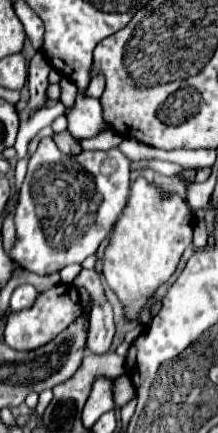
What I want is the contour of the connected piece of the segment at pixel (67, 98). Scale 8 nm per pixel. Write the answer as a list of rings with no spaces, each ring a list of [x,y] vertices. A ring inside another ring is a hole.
[[[63,76],[63,80],[59,82],[59,86],[61,86],[61,102],[63,102],[65,106],[73,106],[73,102],[75,102],[75,94],[77,94],[75,84],[73,84],[69,78]]]

